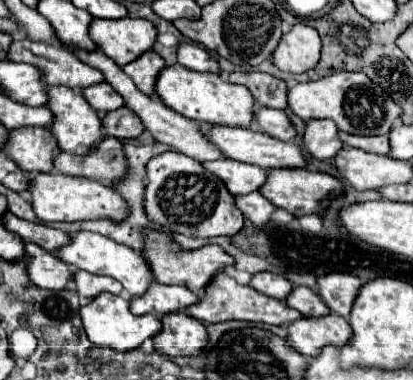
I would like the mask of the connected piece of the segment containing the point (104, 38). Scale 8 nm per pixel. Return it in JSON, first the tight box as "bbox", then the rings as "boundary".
{"bbox":[89,18,157,66],"boundary":[[[93,18],[89,24],[89,36],[95,42],[97,50],[107,54],[115,64],[125,66],[145,50],[151,50],[157,30],[149,20],[143,18]]]}

